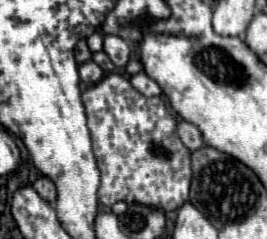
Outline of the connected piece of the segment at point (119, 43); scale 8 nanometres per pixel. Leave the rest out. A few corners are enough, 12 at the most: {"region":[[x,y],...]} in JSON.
{"region":[[105,36],[103,50],[117,68],[129,62],[131,46],[119,36]]}

